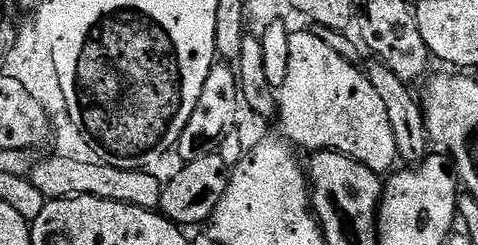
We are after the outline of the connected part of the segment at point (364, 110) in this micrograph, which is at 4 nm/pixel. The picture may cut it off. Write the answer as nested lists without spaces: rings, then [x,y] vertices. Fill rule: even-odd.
[[[295,30],[290,34],[290,65],[286,81],[278,90],[279,115],[280,127],[284,130],[285,137],[290,142],[305,147],[308,153],[337,151],[351,159],[357,159],[377,173],[391,172],[397,166],[394,129],[390,129],[390,117],[386,114],[386,104],[382,102],[382,97],[378,97],[367,74],[357,64],[338,57],[338,53],[334,53],[334,49],[330,49],[330,45],[326,45],[319,34],[312,32],[311,35],[308,31]]]

